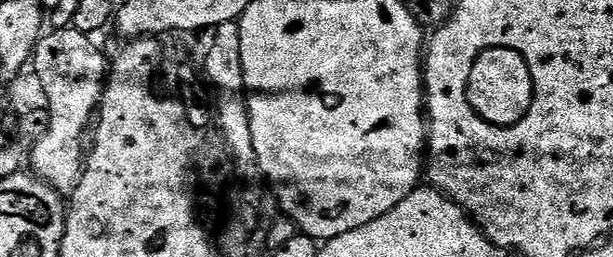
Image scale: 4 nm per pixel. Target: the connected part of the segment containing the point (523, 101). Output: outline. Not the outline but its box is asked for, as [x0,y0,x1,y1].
[467,47,533,127]

